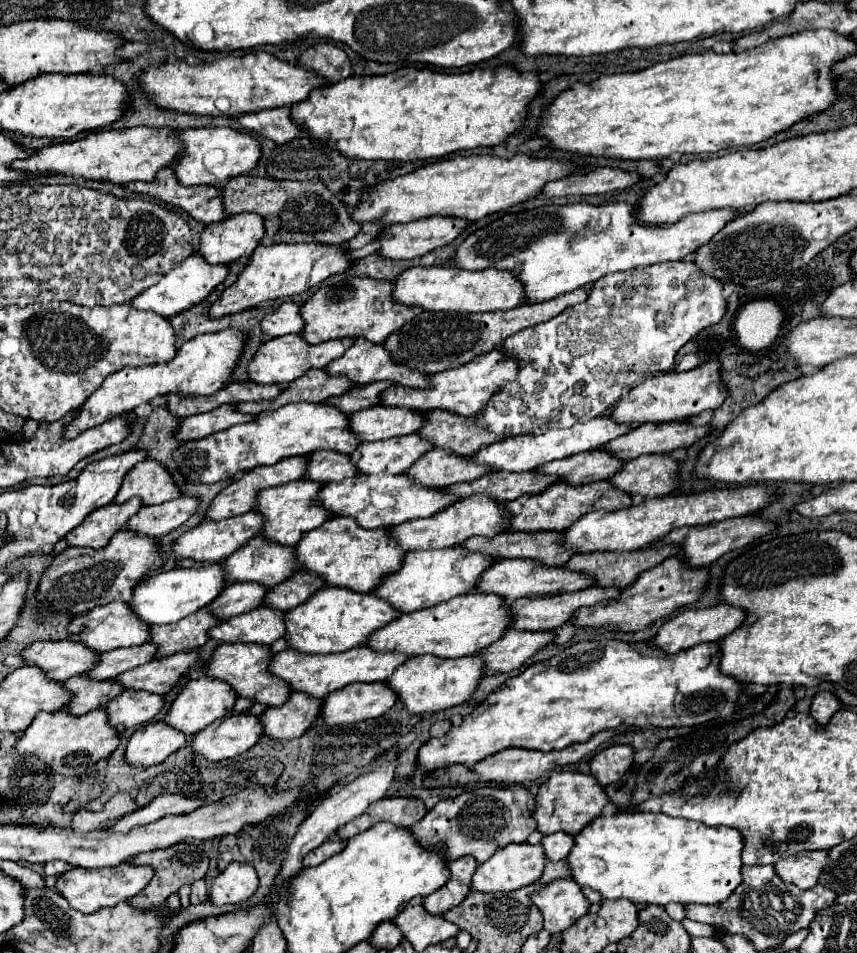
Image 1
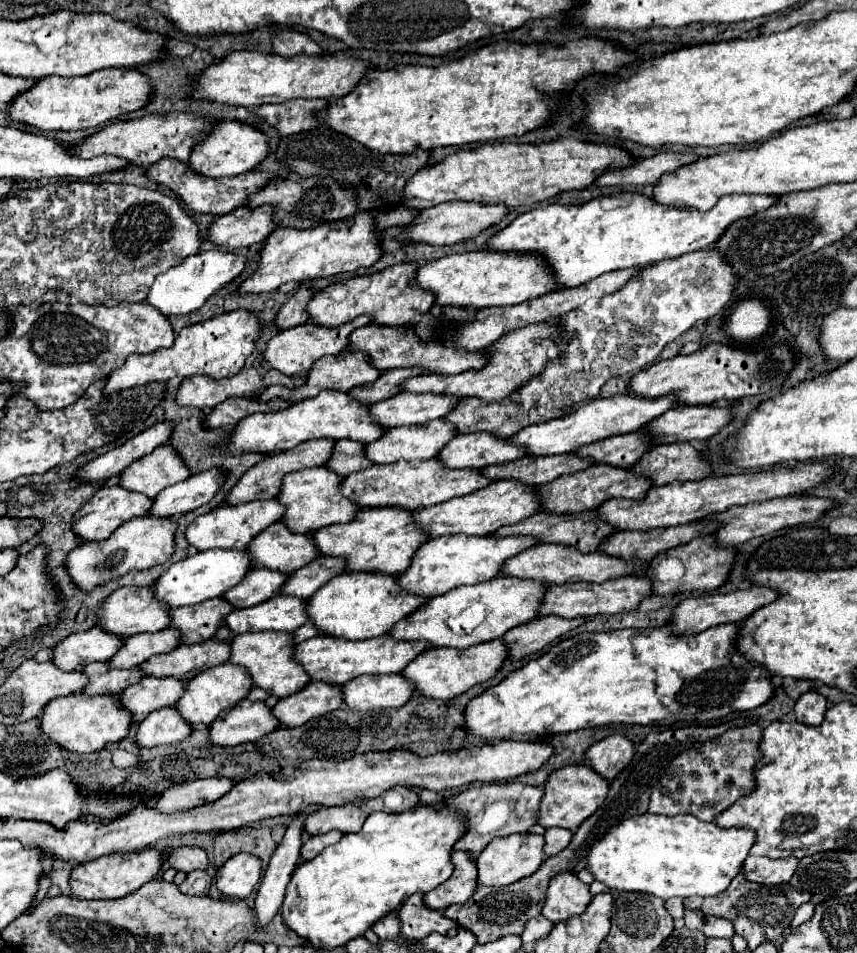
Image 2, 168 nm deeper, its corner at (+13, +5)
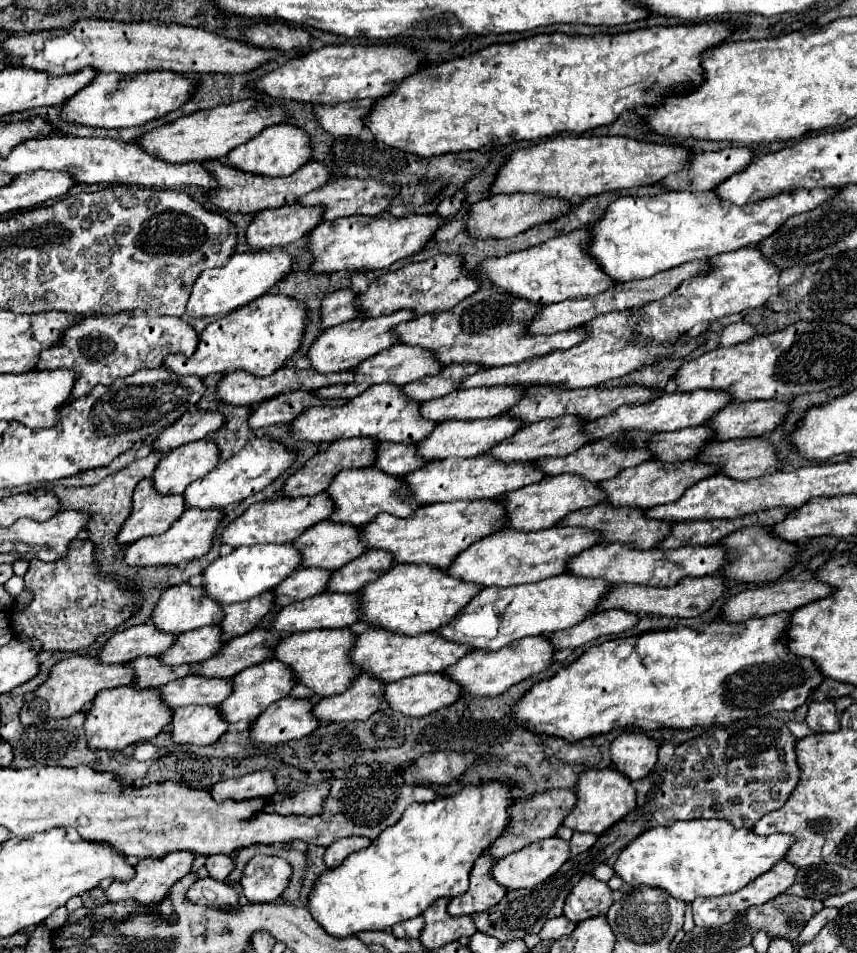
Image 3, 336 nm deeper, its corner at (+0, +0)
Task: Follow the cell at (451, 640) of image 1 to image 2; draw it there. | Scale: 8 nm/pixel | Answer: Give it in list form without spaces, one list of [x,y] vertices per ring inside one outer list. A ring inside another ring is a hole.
[[[497,577],[477,585],[457,587],[429,599],[423,609],[401,619],[389,635],[405,641],[427,641],[433,647],[467,649],[503,637],[509,629],[537,619],[539,597],[543,597],[543,589],[547,587],[549,585],[539,585],[539,581],[519,581],[515,577]],[[479,605],[485,607],[485,613],[479,613]]]

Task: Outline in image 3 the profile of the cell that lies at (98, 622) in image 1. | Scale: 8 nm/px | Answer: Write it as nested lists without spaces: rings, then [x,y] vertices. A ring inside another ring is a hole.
[[[180,584],[170,586],[160,594],[150,620],[160,632],[182,634],[202,626],[218,624],[222,616],[220,604],[212,602],[212,598],[204,598],[200,588]]]

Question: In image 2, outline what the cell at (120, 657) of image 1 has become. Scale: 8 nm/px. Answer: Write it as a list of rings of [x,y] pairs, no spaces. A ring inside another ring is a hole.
[[[163,629],[157,633],[139,633],[127,637],[119,653],[109,661],[113,669],[131,669],[135,665],[141,665],[153,655],[171,653],[181,645],[181,633],[179,629]]]

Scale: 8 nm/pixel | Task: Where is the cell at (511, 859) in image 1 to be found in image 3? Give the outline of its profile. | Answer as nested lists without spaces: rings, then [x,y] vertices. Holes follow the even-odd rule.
[[[544,838],[540,842],[534,842],[534,844],[528,844],[524,846],[522,850],[518,852],[512,852],[500,860],[496,860],[494,864],[494,870],[492,870],[492,876],[494,880],[508,888],[508,890],[522,890],[522,888],[534,888],[536,884],[544,882],[546,878],[550,878],[566,860],[568,860],[568,842],[562,840],[562,838]]]

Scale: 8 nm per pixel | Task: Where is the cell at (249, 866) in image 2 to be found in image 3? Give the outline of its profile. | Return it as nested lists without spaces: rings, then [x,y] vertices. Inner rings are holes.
[[[254,856],[242,874],[240,886],[248,902],[274,902],[286,888],[290,866],[278,856]]]

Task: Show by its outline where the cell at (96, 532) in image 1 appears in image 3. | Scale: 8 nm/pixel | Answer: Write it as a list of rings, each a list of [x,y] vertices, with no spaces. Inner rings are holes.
[[[144,478],[134,488],[132,512],[122,524],[116,542],[130,544],[142,536],[162,534],[184,510],[186,506],[182,496],[160,496],[152,490],[152,480]]]

